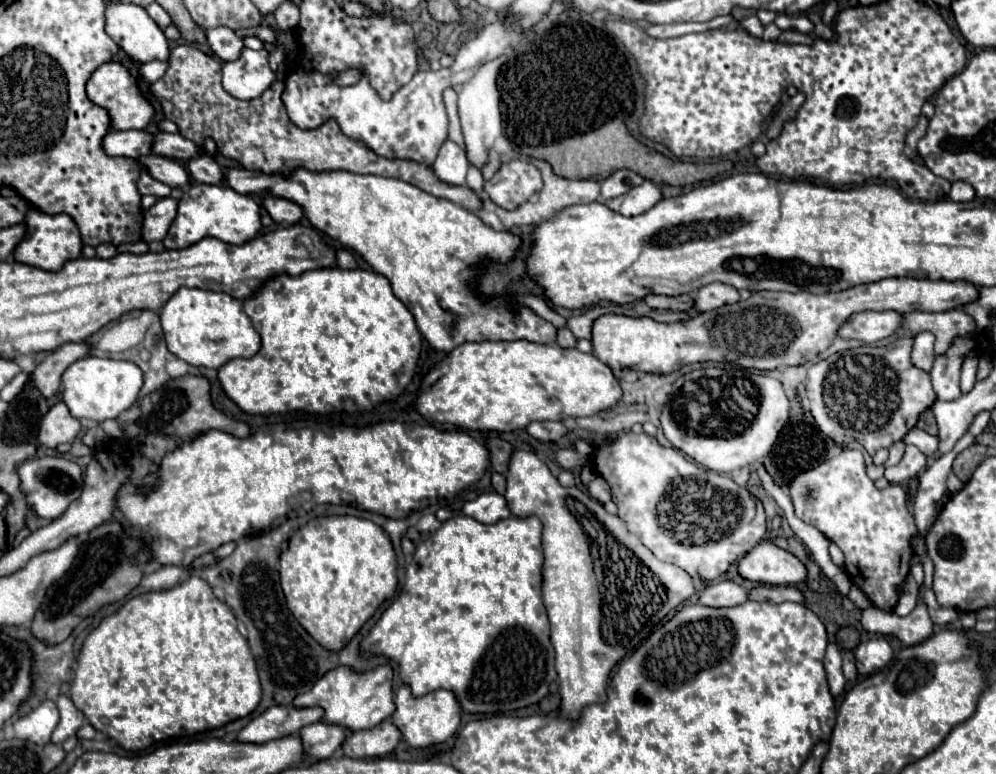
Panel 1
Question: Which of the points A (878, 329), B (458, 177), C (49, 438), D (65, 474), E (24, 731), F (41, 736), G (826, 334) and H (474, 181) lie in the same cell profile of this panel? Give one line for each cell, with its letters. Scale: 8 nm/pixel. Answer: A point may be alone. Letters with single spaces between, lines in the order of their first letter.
A
B
C
D
E F
G
H

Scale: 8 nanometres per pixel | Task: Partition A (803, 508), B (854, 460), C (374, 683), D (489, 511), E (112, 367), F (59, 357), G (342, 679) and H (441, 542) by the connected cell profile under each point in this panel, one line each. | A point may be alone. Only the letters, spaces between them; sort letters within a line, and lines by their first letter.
A B
C G
D
E
F
H

